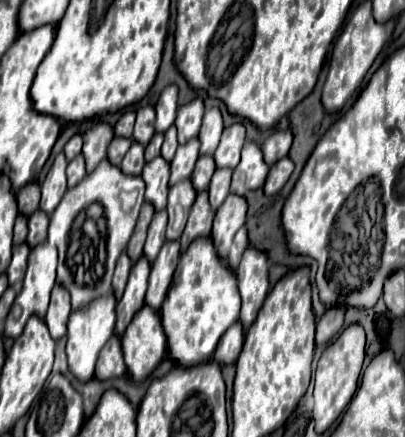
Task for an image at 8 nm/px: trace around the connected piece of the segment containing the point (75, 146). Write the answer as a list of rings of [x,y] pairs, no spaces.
[[[76,134],[76,136],[72,136],[70,138],[70,142],[66,144],[66,148],[64,148],[64,154],[66,154],[66,160],[70,162],[74,156],[78,156],[82,152],[82,136],[80,134]]]

